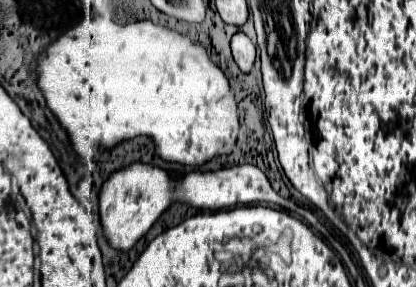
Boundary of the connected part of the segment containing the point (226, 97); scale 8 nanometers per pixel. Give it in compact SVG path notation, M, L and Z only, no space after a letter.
M87 17L83 19L79 25L75 25L73 29L69 29L67 33L63 33L57 41L53 41L47 47L47 55L43 59L39 59L37 63L37 73L39 73L39 87L47 99L47 107L55 113L55 117L61 121L61 125L67 129L75 149L81 153L81 157L85 161L93 159L93 145L101 145L103 149L115 147L119 141L123 139L133 139L137 135L149 135L155 145L157 145L157 153L161 159L165 161L175 161L181 165L203 165L205 161L213 159L215 155L227 155L233 151L233 145L237 141L237 133L239 133L239 119L237 119L237 105L233 99L233 93L229 89L229 83L225 79L225 75L221 73L221 69L207 57L205 49L201 49L201 45L197 45L195 41L189 41L189 37L181 37L179 33L153 25L151 21L141 21L141 23L129 23L129 25L117 25L109 19L103 17Z

